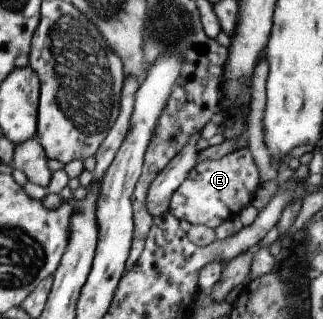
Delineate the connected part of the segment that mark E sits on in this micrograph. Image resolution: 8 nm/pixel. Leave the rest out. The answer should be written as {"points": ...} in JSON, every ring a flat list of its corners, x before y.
{"points":[[248,148,235,149,221,158,195,163,183,182,171,193,168,211,178,221,214,229,249,204,259,185,258,172]]}

